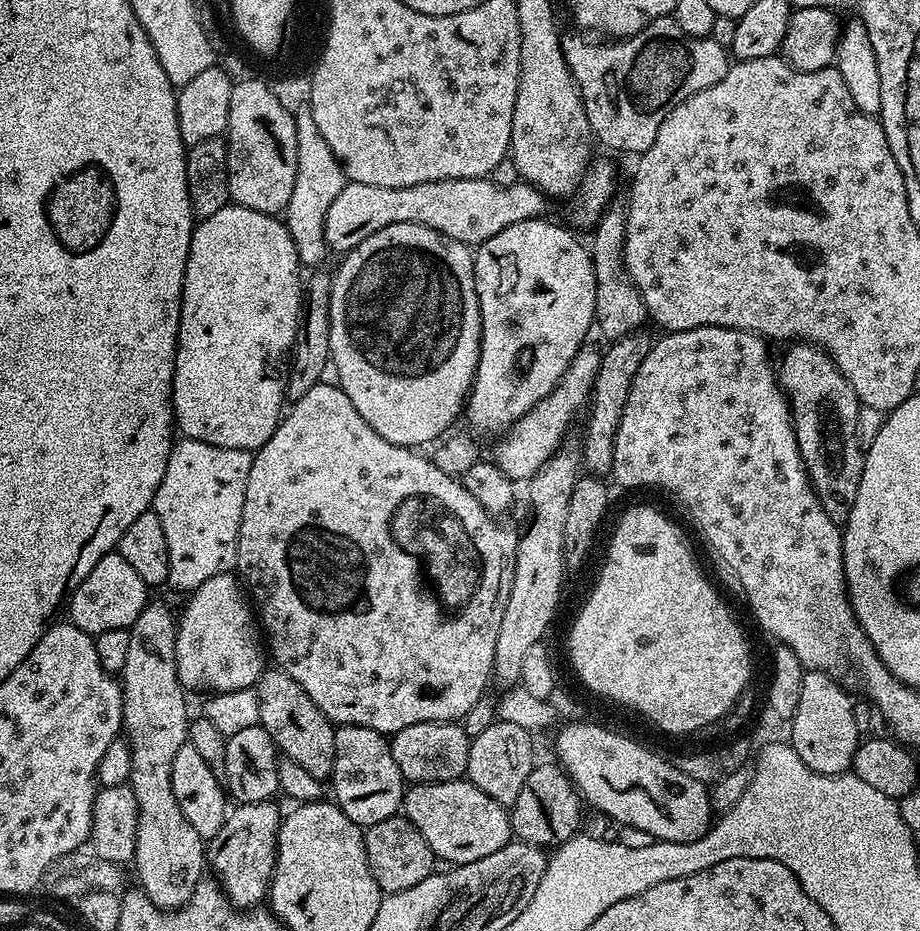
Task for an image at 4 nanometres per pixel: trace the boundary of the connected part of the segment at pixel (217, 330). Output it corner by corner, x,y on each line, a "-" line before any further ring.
231,202
218,214
210,214
210,218
200,220
192,229
192,241
186,262
184,275
184,289
180,299
180,329
176,339
176,365
172,379
172,411
174,424
180,428
189,440
210,442
210,446
222,446
230,450
246,450
255,453
274,434
280,425
282,413
286,408
286,381
290,371
290,356
292,343
296,341
300,331
300,313
302,311
302,280
296,271
300,268
302,253
297,248
294,238
290,234
287,223
283,219
267,212
250,210
241,204

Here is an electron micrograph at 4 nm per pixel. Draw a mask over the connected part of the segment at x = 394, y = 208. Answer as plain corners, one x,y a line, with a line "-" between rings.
491,178
439,180
401,188
348,182
342,194
334,198
333,205
326,212
324,243
339,254
347,254
366,238
370,238
370,234
386,230
386,226
394,226
398,222
414,222
430,226
463,244
479,246
494,238
494,234
506,230
506,226
543,217
544,203
544,193
533,184
519,182
499,187

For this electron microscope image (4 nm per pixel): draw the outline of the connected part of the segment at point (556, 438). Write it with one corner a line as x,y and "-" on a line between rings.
591,346
580,348
578,354
574,354
566,374
562,374
558,386
554,386
554,390
546,394
542,402
535,404
521,420
514,422
511,428
499,437
500,445
496,448
494,463
511,481
531,481
532,477
538,474
538,470
560,451
567,441
564,439
567,438
572,423
579,418
580,411
582,416
585,409
589,407
590,389
598,374
600,357
601,353
595,352

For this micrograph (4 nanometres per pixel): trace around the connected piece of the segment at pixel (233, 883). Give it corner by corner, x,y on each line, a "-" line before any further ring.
263,800
257,804
236,804
235,807
229,811
228,817
224,820
224,825
222,830
218,830
218,834
214,834
214,838
207,841
206,844
206,864
209,869
212,868
216,873
214,873
215,879
218,881
221,888
224,889
224,895
227,896
228,901
231,904
235,904
237,908
241,910
247,910
249,908
257,907
267,897
268,889
272,887
272,875
276,869
276,843
278,842
278,830
280,829
280,822
282,819
282,811
276,805
276,802
272,800

